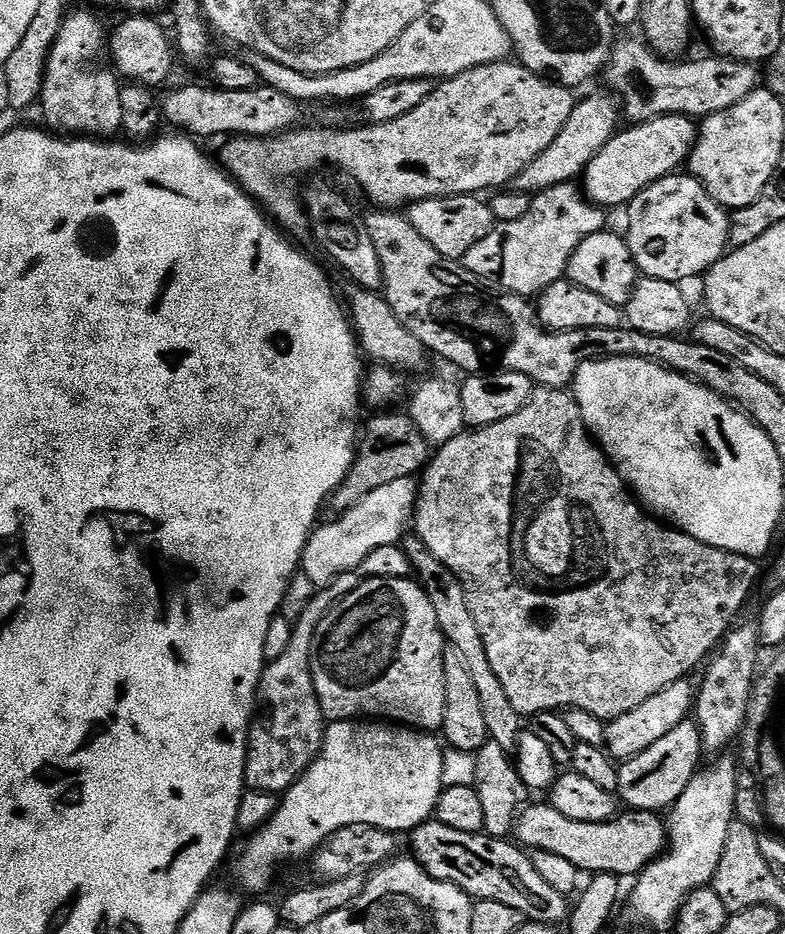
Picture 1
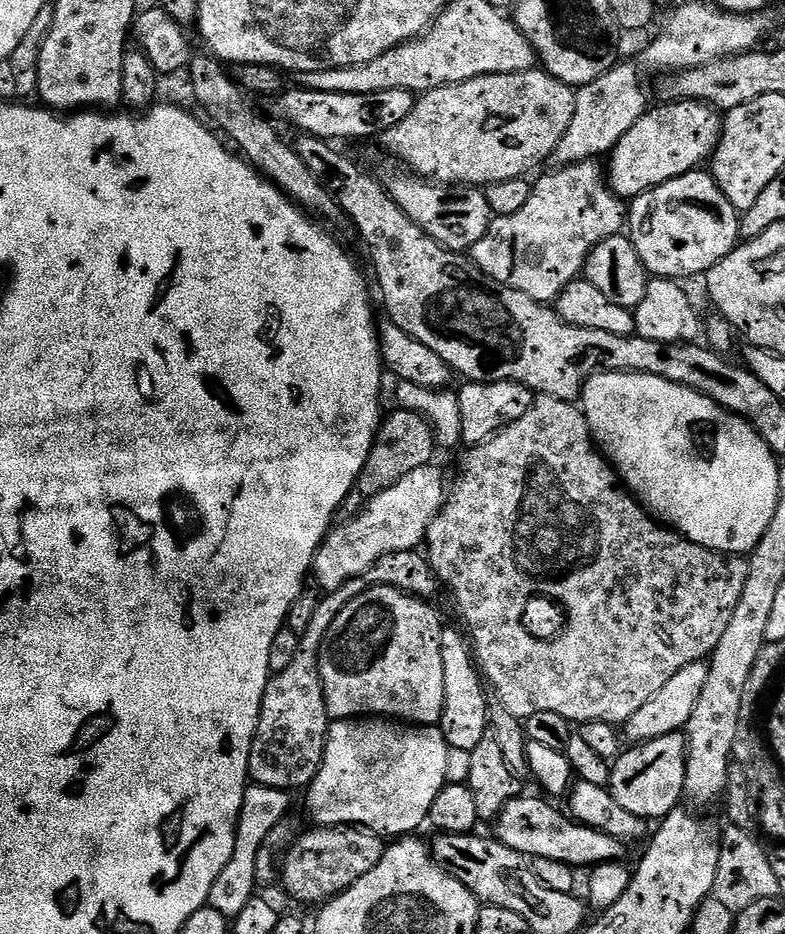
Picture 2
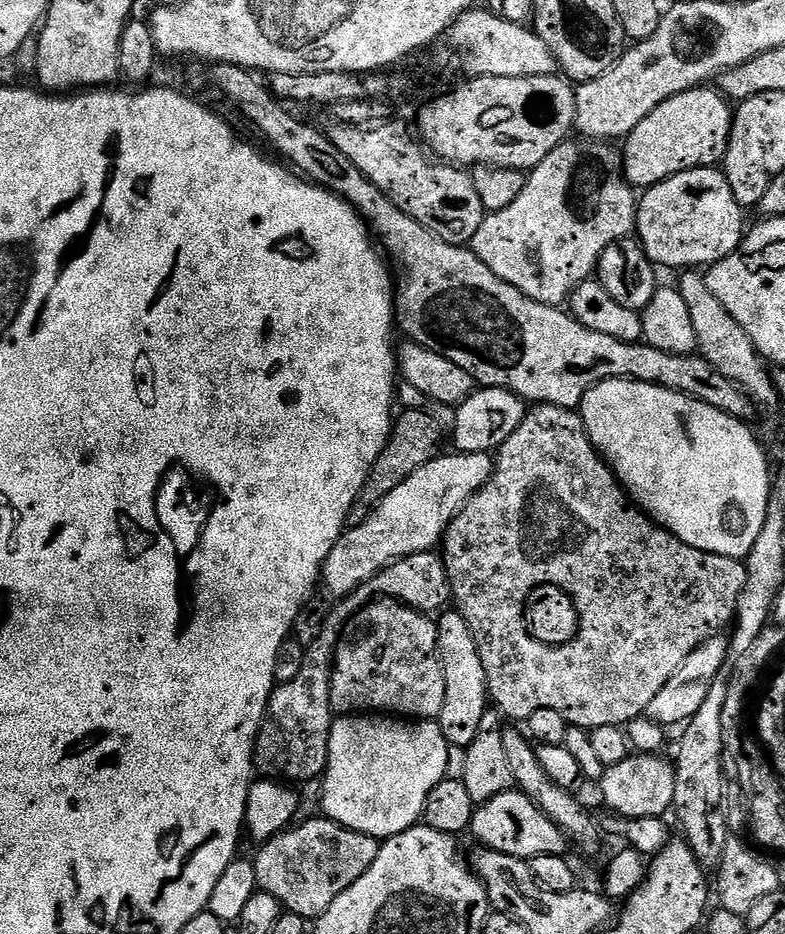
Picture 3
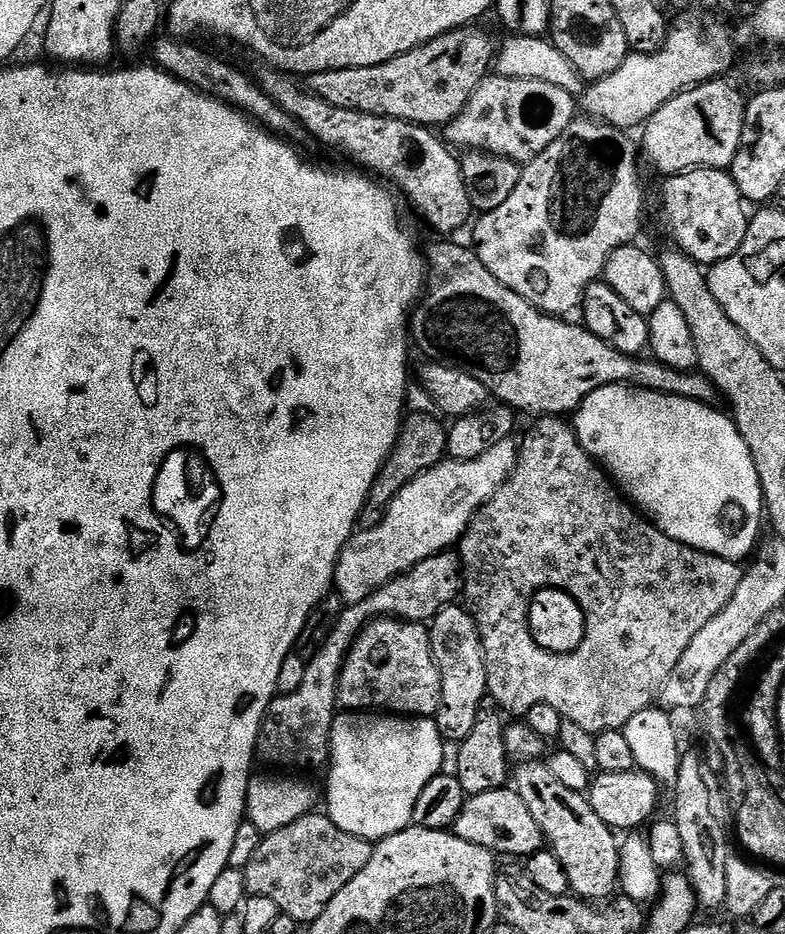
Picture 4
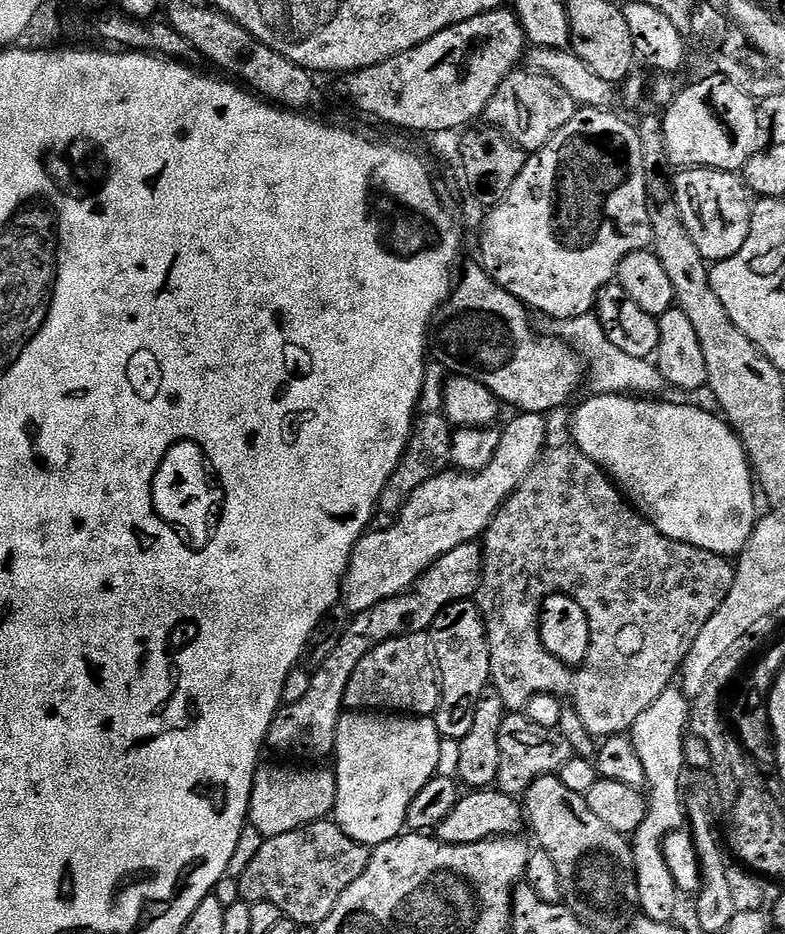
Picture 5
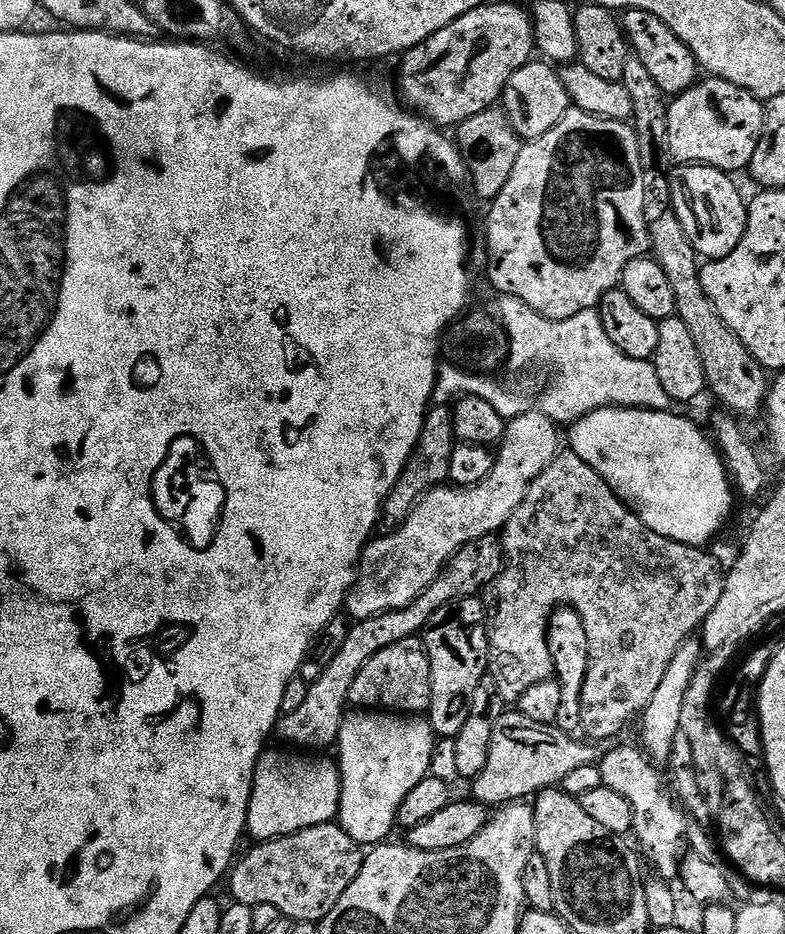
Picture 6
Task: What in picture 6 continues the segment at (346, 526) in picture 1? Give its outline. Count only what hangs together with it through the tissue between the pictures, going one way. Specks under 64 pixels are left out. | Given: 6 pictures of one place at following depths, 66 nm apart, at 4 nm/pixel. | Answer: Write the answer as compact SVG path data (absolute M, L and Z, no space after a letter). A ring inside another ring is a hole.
M533 410L512 416L498 445L496 465L490 470L490 478L483 480L477 488L431 488L400 529L369 540L360 555L356 582L348 594L347 615L358 621L410 606L410 602L414 602L414 598L422 595L430 582L438 578L448 559L462 550L462 546L503 529L514 510L522 506L534 478L554 462L561 448L561 429L546 414Z

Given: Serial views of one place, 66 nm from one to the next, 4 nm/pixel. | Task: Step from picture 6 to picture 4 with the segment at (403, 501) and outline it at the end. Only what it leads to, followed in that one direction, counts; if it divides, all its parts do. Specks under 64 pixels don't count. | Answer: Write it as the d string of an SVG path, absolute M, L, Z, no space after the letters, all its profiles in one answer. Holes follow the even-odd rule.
M412 412L403 421L396 449L393 450L392 457L384 464L384 469L378 474L368 495L368 501L364 503L359 522L361 529L378 526L378 522L384 520L390 502L394 502L394 498L402 488L414 478L421 476L427 468L433 468L435 464L448 456L448 428L443 422L445 423L439 415L432 412Z

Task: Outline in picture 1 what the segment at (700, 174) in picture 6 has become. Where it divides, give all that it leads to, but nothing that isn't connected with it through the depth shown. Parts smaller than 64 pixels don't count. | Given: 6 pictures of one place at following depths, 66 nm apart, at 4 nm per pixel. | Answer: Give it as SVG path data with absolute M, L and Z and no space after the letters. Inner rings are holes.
M687 174L664 176L658 182L651 184L649 188L643 188L631 204L627 205L627 212L626 239L630 246L630 254L634 254L636 267L644 276L662 278L666 282L680 284L685 282L684 280L694 279L695 276L703 277L708 269L716 265L729 251L729 209L722 207L712 198L702 186L702 182L698 182L693 176Z

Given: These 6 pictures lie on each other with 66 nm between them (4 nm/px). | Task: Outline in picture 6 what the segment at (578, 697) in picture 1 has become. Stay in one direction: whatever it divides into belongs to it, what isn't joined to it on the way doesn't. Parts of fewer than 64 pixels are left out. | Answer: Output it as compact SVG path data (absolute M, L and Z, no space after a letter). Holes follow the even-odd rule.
M570 450L561 451L534 478L522 506L514 510L514 514L506 521L502 529L502 543L504 545L504 567L500 570L495 584L491 585L492 604L490 600L490 623L488 626L488 642L490 645L490 674L498 682L498 690L506 702L519 702L522 694L530 690L543 680L553 679L556 667L550 658L550 646L548 645L548 620L552 617L557 608L570 607L582 618L586 626L586 638L590 642L590 666L588 673L584 675L584 689L582 690L582 714L584 715L584 729L588 735L588 740L601 742L608 740L611 736L616 736L632 719L634 721L641 715L647 707L654 692L661 685L662 678L665 677L666 670L669 669L671 659L678 653L678 648L687 640L693 639L701 631L704 620L712 613L714 606L718 606L718 598L722 598L724 593L724 581L726 572L722 565L715 559L711 551L703 547L695 548L682 542L674 542L670 538L662 538L662 534L654 534L654 530L646 527L639 516L623 500L619 500L616 491L608 485L601 476L578 454Z

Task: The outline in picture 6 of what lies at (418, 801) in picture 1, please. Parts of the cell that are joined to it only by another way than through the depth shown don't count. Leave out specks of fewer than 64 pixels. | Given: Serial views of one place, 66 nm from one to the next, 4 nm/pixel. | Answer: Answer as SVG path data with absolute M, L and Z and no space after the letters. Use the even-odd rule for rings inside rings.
M352 710L345 715L338 741L338 749L340 748L340 756L338 755L338 767L340 770L340 814L338 823L342 830L346 830L346 834L350 834L350 838L354 838L356 844L375 846L385 843L391 837L388 835L391 834L392 828L397 827L398 810L402 806L402 802L406 802L406 794L410 794L410 790L414 790L414 786L418 786L418 782L425 780L431 773L432 756L435 754L437 741L438 737L432 731L431 724L420 714L393 714L383 710Z

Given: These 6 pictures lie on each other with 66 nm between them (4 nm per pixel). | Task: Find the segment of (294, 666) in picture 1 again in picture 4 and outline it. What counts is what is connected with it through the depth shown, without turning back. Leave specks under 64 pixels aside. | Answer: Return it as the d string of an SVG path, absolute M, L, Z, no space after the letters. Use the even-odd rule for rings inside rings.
M447 551L426 558L426 562L418 562L418 566L370 594L370 598L347 605L325 644L307 661L302 686L298 686L294 694L277 695L268 707L264 725L260 727L259 755L265 756L276 767L273 769L289 768L292 774L304 774L300 772L308 772L311 768L323 769L330 760L332 727L338 715L336 695L340 671L360 631L377 618L409 620L412 624L431 622L443 608L457 603L461 596L462 565L451 551Z

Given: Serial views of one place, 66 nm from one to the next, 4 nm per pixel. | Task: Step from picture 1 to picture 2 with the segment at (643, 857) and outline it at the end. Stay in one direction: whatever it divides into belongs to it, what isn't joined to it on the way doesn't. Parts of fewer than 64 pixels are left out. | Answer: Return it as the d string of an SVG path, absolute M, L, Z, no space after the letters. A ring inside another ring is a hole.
M521 794L500 812L494 821L495 839L501 840L510 850L529 858L554 858L554 862L569 864L573 870L591 869L598 864L623 861L625 841L600 832L585 824L577 824L571 815L559 812L552 803L539 795Z

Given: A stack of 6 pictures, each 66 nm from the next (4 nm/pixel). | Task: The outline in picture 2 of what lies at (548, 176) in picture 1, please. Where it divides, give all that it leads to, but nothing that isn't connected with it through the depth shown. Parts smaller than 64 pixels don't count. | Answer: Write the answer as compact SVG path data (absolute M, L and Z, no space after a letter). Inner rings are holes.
M617 63L615 68L602 74L602 78L576 92L574 118L570 118L570 130L566 130L562 142L558 142L554 153L555 163L567 166L607 157L622 134L626 134L626 130L630 130L634 122L644 116L649 104L639 70L632 64Z

